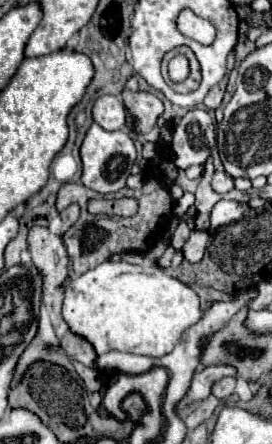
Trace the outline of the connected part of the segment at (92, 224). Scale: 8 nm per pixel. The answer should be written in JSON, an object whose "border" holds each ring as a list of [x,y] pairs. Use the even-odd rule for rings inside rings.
{"border":[[[146,177],[146,183],[142,189],[130,191],[130,189],[122,189],[122,197],[134,197],[138,201],[138,213],[130,219],[124,217],[108,217],[108,215],[90,215],[86,211],[86,203],[88,199],[94,197],[92,189],[86,189],[82,183],[66,183],[60,191],[58,191],[58,199],[56,205],[68,207],[70,201],[78,203],[82,209],[80,219],[62,235],[62,241],[66,245],[68,257],[70,257],[70,265],[74,275],[82,275],[94,267],[98,267],[100,263],[108,261],[114,253],[122,253],[122,251],[140,251],[146,253],[152,247],[152,241],[158,237],[162,237],[162,233],[166,231],[172,215],[174,215],[174,201],[170,197],[168,187],[162,183],[162,179],[156,177]]]}

